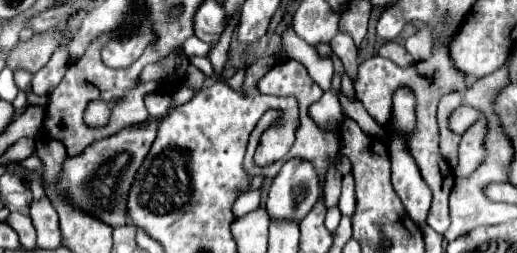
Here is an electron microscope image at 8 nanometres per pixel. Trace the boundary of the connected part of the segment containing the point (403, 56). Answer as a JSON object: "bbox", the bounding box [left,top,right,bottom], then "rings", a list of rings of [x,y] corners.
{"bbox":[378,42,415,68],"rings":[[[386,42],[380,52],[378,52],[382,58],[388,58],[392,60],[394,64],[402,66],[402,68],[408,68],[415,64],[414,58],[407,52],[406,48],[402,44],[396,44],[396,42]]]}

